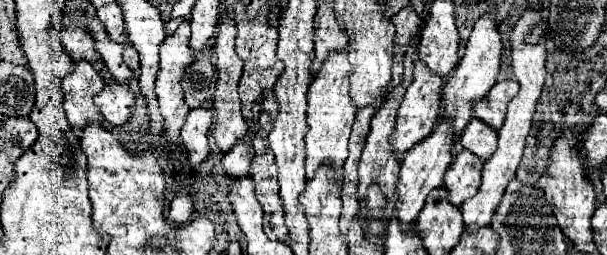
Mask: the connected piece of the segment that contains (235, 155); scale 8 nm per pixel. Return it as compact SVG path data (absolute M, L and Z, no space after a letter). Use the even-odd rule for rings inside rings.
M250 131L246 137L242 137L228 153L224 153L222 167L230 179L240 179L250 173L252 139L254 139L254 131Z

